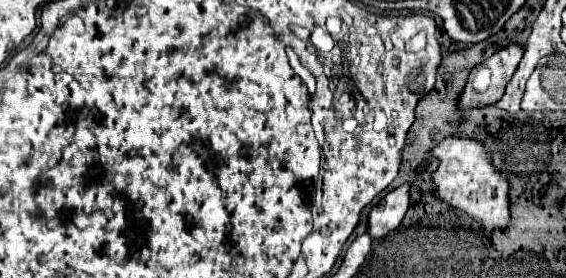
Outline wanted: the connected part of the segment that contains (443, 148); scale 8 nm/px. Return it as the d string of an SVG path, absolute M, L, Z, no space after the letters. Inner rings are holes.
M444 138L432 152L438 160L440 160L440 166L438 170L434 172L434 182L436 182L436 192L440 194L442 200L446 200L448 204L452 204L454 208L478 218L486 230L494 230L494 228L502 228L510 222L510 210L508 210L508 182L506 182L506 176L498 174L494 170L494 166L490 164L490 158L484 150L484 146L478 142L478 140L472 140L472 138Z

